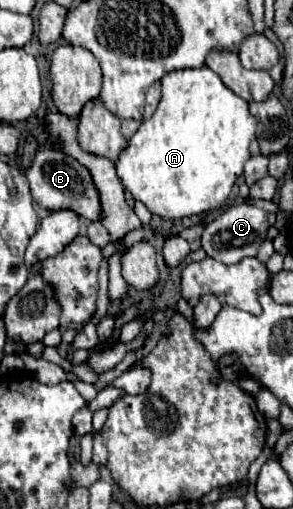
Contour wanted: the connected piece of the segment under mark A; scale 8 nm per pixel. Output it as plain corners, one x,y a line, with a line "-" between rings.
207,66
169,72
163,76
163,96
155,114
141,122
139,130
129,140
129,146
121,152
117,160
117,176
125,190
131,192
133,200
143,202
151,214
165,220
177,220
219,208
229,198
235,180
243,174
255,128
257,120
249,114
247,102
231,92

